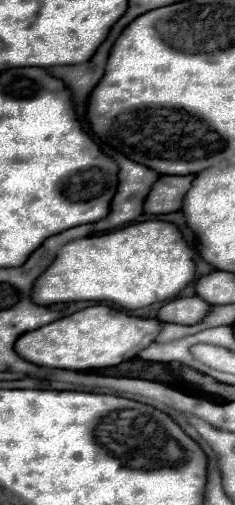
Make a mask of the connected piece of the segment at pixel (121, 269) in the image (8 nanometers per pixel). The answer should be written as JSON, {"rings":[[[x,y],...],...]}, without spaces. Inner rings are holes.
{"rings":[[[161,220],[137,222],[123,226],[119,230],[111,230],[107,234],[79,238],[65,244],[59,250],[55,262],[49,266],[49,270],[37,278],[33,288],[33,300],[37,304],[47,304],[47,306],[57,302],[91,300],[91,302],[113,302],[115,306],[125,310],[145,308],[155,302],[165,302],[175,298],[185,286],[189,286],[195,280],[193,254],[195,252],[185,242],[181,230],[173,222],[161,222]]]}

